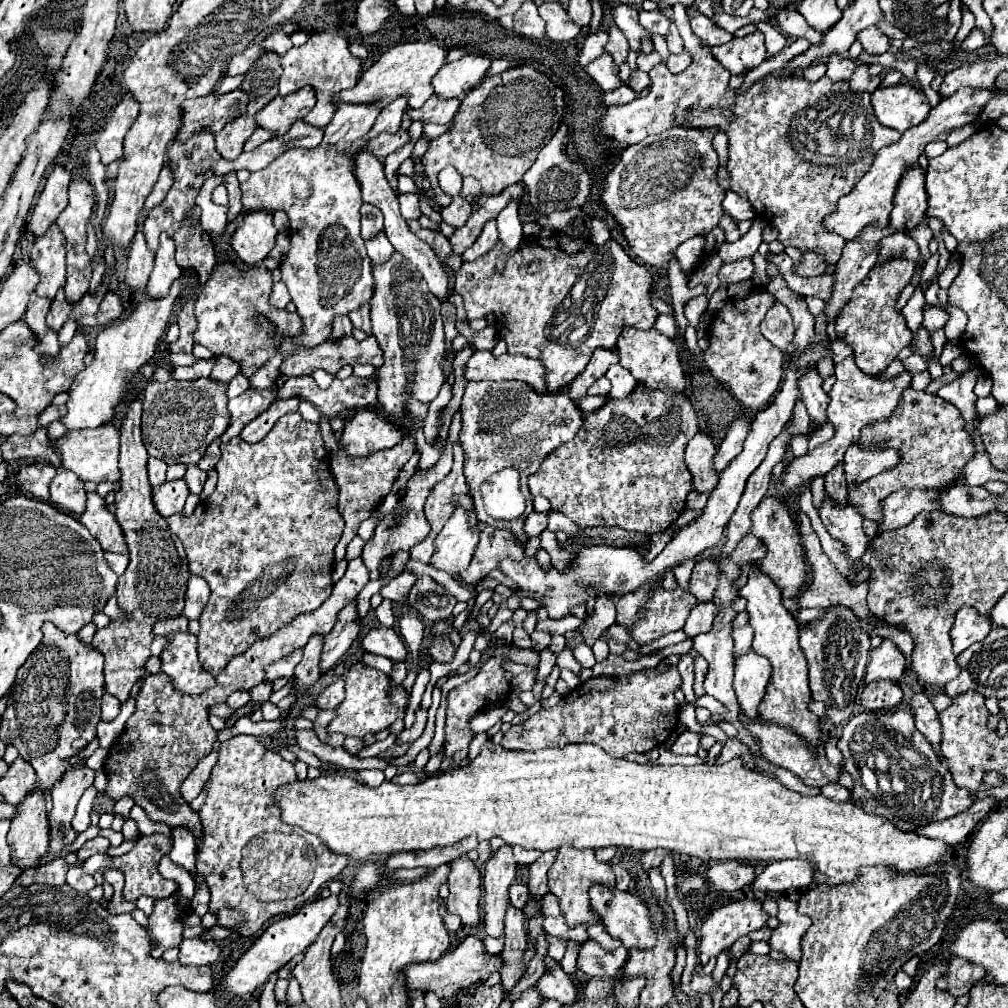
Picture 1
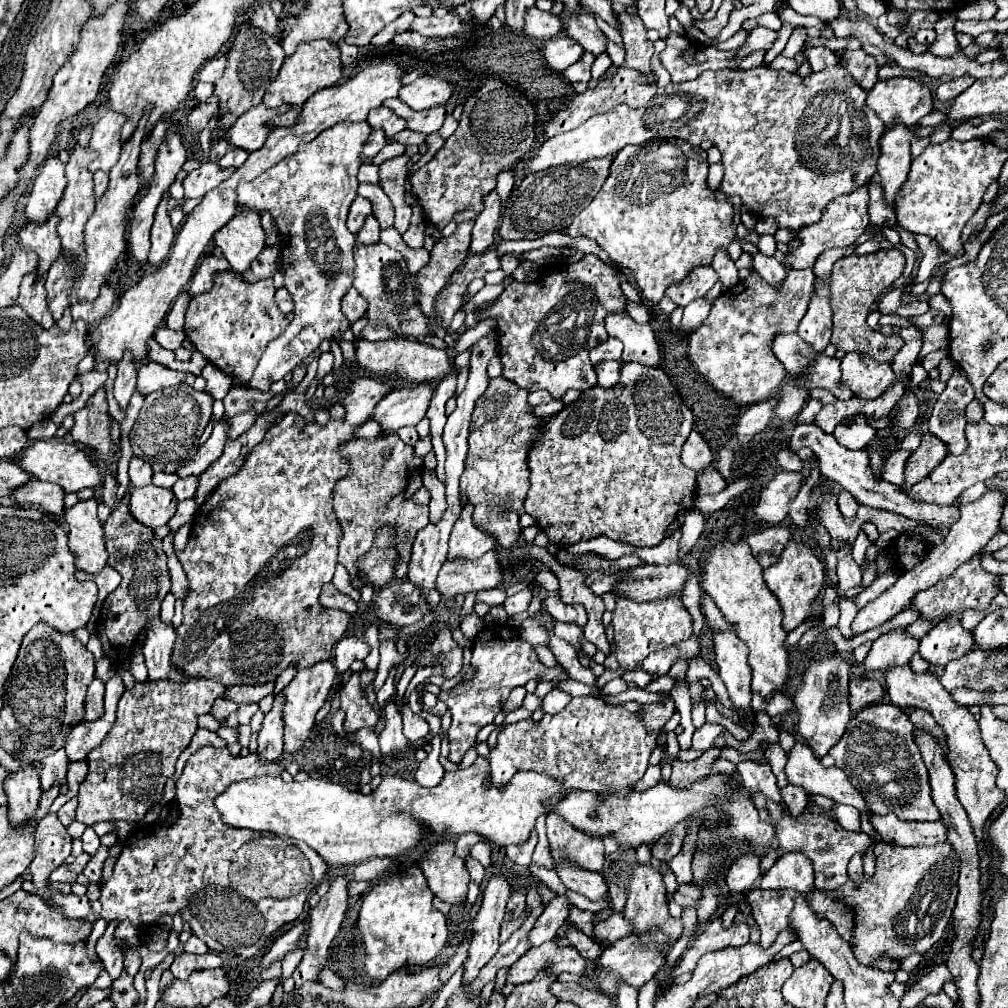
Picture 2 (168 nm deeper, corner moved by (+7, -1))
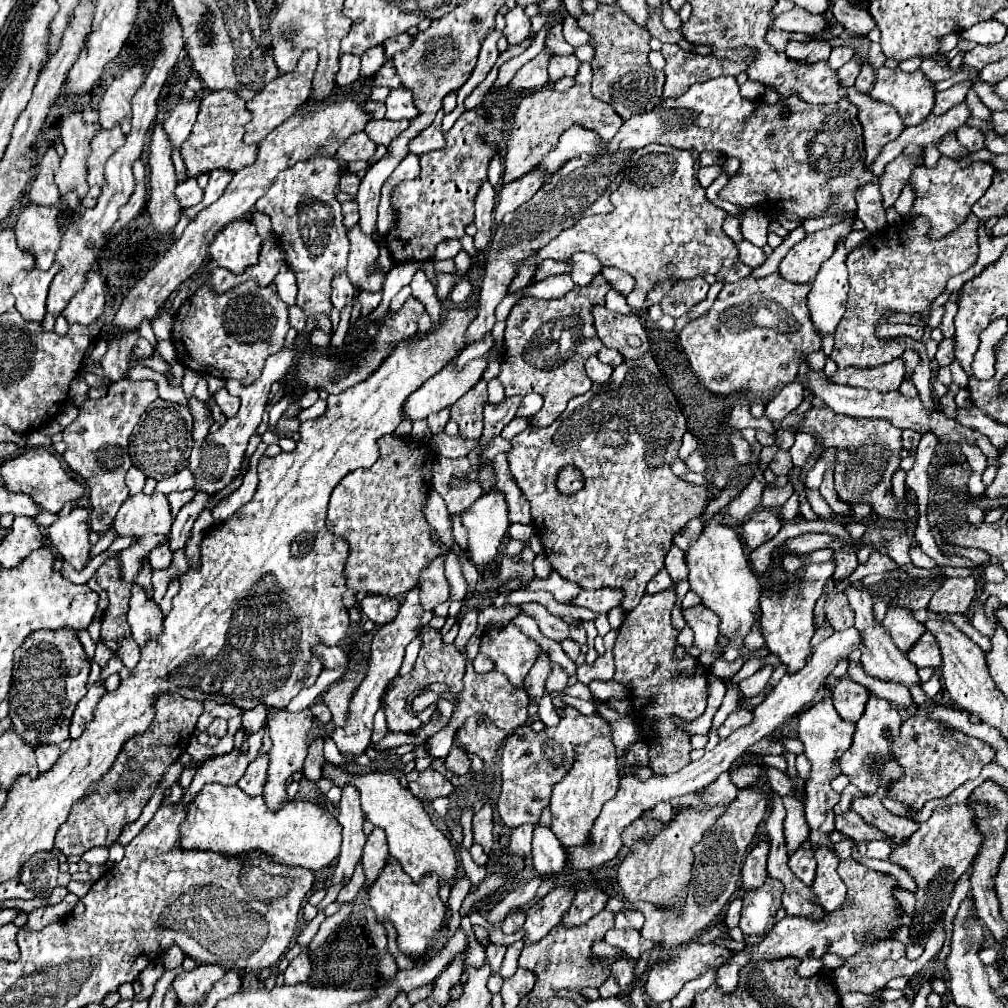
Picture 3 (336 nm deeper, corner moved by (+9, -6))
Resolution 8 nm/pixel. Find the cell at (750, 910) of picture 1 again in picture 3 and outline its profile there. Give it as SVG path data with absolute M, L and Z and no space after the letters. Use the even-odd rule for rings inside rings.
M691 942L687 948L683 948L679 952L679 956L671 962L663 962L663 964L655 964L651 966L649 974L647 974L647 982L645 982L645 990L649 994L649 998L655 1002L655 1004L661 1004L665 1000L671 1000L687 980L693 980L701 974L705 974L709 968L717 968L721 964L725 964L729 958L733 956L733 952L725 946L717 946L715 942L709 942L709 944L701 944L701 942Z

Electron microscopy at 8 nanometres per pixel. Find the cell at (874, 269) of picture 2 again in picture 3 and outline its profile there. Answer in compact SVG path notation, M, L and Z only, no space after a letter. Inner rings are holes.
M969 214L957 230L941 240L929 240L927 228L929 222L925 222L925 218L917 218L917 222L909 226L885 228L881 234L849 252L849 300L847 310L833 334L835 346L831 352L831 360L839 368L879 366L899 358L905 350L903 346L883 344L875 336L875 326L883 310L893 308L899 312L923 312L945 290L945 282L951 276L961 274L975 264L979 228L975 214Z

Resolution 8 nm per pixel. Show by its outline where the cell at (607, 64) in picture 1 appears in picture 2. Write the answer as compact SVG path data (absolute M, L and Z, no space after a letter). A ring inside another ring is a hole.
M583 53L571 67L567 67L565 71L563 71L563 75L573 83L573 81L583 81L583 83L587 83L589 79L591 79L591 65L593 65L593 61L595 61L595 55L593 53Z

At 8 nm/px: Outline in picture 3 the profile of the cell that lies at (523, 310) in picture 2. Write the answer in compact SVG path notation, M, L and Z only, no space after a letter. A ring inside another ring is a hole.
M597 274L591 284L575 286L563 298L521 298L513 306L505 326L505 352L499 380L505 386L505 396L525 396L529 392L543 396L545 404L531 418L533 426L549 426L573 396L585 394L591 388L593 382L585 374L585 362L603 348L593 326L593 306L605 304L609 290L609 282Z

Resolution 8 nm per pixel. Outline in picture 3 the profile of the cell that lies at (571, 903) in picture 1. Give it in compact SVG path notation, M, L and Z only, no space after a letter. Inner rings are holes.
M595 738L593 742L579 746L573 768L561 782L555 784L551 796L551 830L565 848L585 846L591 842L591 828L599 816L603 804L611 800L619 788L619 770L615 758L615 746L611 738Z

